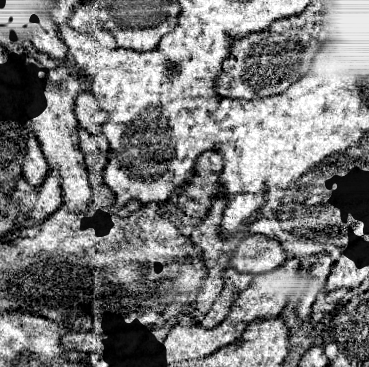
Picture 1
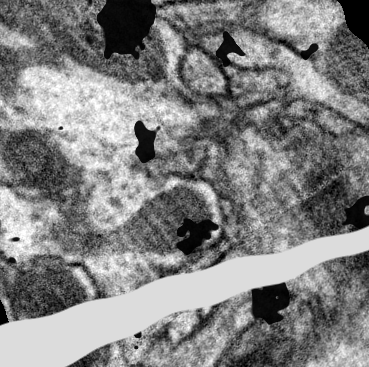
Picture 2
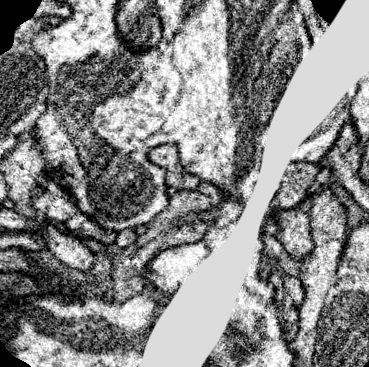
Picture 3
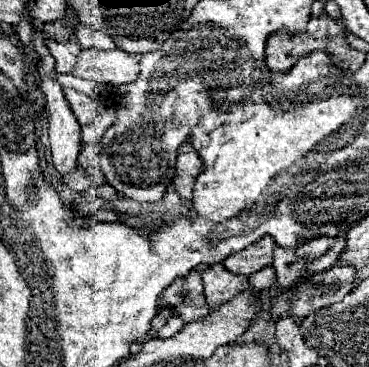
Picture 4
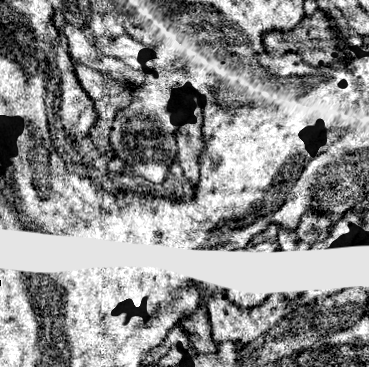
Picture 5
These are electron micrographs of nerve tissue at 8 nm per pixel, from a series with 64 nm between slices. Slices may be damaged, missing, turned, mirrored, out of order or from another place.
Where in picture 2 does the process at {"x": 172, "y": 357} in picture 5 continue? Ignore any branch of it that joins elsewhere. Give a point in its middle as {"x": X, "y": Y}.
{"x": 300, "y": 108}

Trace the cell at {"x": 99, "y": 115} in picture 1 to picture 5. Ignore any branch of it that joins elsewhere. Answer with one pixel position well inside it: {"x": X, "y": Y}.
{"x": 92, "y": 80}

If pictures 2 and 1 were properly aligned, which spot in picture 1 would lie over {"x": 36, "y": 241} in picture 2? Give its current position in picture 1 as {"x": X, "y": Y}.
{"x": 201, "y": 24}

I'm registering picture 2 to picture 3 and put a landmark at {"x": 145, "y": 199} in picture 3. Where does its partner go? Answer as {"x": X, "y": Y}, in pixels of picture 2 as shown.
{"x": 198, "y": 200}

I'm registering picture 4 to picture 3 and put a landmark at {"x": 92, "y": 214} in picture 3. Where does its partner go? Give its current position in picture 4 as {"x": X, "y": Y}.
{"x": 104, "y": 149}

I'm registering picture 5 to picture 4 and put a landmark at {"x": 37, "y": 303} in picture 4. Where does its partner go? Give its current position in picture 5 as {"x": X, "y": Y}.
{"x": 43, "y": 333}

